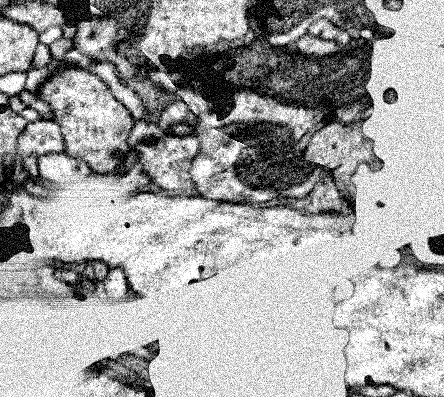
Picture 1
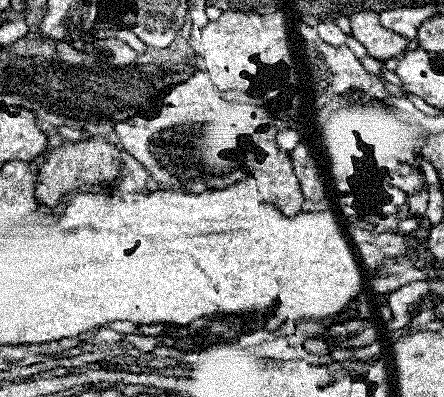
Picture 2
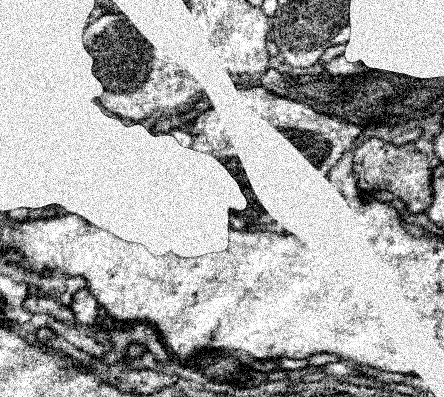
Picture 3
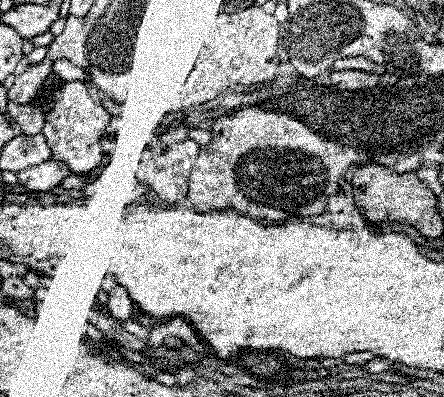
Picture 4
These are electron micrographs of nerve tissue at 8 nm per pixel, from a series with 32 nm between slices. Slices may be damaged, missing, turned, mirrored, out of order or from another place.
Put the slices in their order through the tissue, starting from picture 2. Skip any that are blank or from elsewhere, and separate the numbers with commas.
2, 3, 4, 1

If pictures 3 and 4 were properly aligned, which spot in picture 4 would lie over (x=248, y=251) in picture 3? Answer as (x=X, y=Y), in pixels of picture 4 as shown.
(x=295, y=245)

